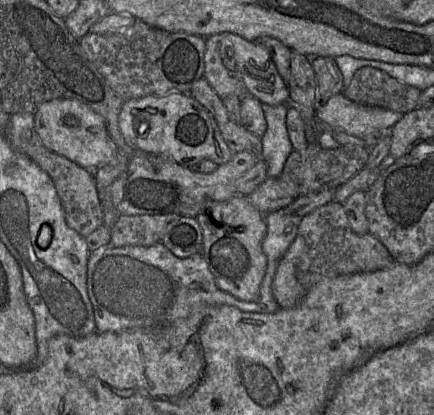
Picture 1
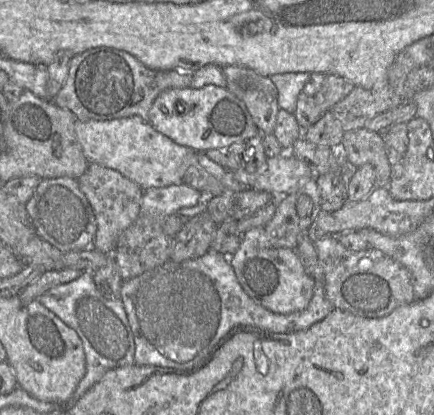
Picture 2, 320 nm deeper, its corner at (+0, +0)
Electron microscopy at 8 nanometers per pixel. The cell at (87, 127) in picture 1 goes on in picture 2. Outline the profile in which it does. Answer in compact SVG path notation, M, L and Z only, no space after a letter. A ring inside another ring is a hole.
M138 115L113 120L77 120L75 123L75 133L83 154L89 163L98 163L99 165L118 171L137 183L144 190L181 183L186 169L190 165L198 163L197 153L203 153L176 144L170 138L155 130L147 119Z

